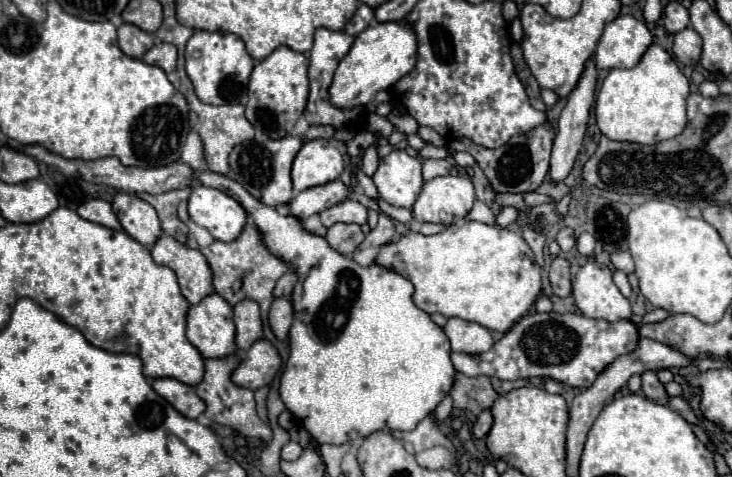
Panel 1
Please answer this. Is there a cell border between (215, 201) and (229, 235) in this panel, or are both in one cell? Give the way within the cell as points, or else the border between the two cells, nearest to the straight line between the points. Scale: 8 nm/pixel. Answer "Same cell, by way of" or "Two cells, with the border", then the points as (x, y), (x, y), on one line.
Same cell, by way of (228, 235)

